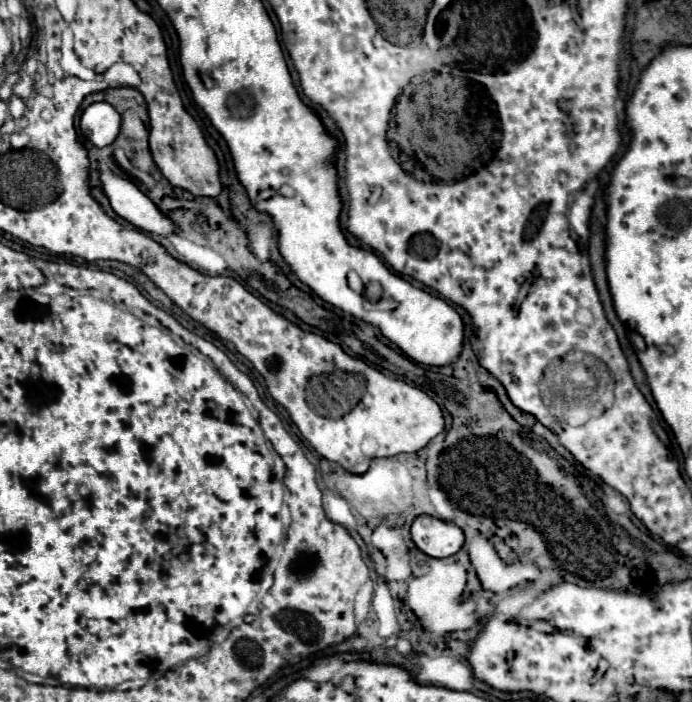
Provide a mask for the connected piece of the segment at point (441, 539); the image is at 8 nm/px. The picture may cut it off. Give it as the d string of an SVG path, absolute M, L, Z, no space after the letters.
M419 515L411 525L411 539L429 557L451 557L455 555L463 543L463 531L447 521L435 519L431 515Z

